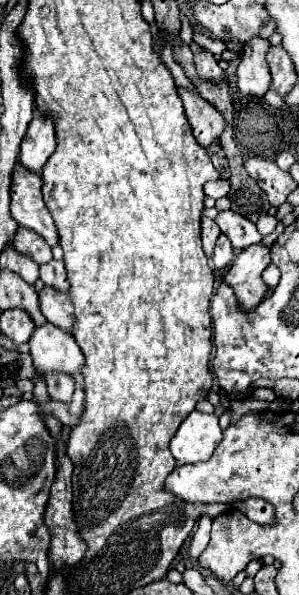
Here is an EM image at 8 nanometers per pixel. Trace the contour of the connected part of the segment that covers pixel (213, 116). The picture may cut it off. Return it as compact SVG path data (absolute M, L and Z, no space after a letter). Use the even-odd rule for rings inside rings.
M178 89L178 93L182 97L184 113L190 121L190 127L192 127L192 133L194 133L196 141L204 149L208 149L214 141L220 139L220 135L224 131L224 125L226 125L224 117L200 95L194 95L186 89Z

